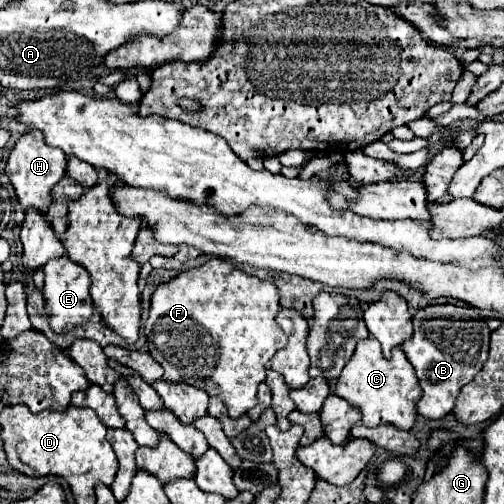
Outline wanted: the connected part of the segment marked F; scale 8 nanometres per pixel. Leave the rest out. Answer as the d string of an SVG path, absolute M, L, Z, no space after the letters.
M210 259L202 267L184 271L172 281L156 287L146 321L148 353L162 365L166 381L204 389L210 397L222 399L228 415L236 419L248 409L256 407L258 385L266 379L268 363L276 355L276 351L286 345L286 335L276 323L278 311L278 289L272 283L246 275L230 261Z

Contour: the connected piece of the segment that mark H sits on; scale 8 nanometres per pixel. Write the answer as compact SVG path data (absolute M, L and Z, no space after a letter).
M30 131L22 135L16 141L14 149L10 151L8 163L6 163L6 175L10 177L10 183L14 185L22 211L36 209L46 213L50 207L50 189L64 177L64 173L66 173L66 153L46 145L40 131Z

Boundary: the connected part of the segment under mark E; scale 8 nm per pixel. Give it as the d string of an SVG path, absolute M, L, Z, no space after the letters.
M60 257L60 259L48 261L48 265L44 267L44 275L46 275L46 283L44 283L42 293L44 293L46 315L50 319L52 331L66 333L68 329L74 329L74 327L88 323L94 313L88 271L84 267L80 267L78 263L72 263L68 257Z

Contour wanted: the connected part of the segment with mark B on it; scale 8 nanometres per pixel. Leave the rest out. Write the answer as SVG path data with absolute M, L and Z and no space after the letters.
M428 319L414 323L414 335L402 345L408 361L414 365L422 387L418 413L426 419L442 419L454 405L460 389L482 369L488 359L490 329L482 319Z

